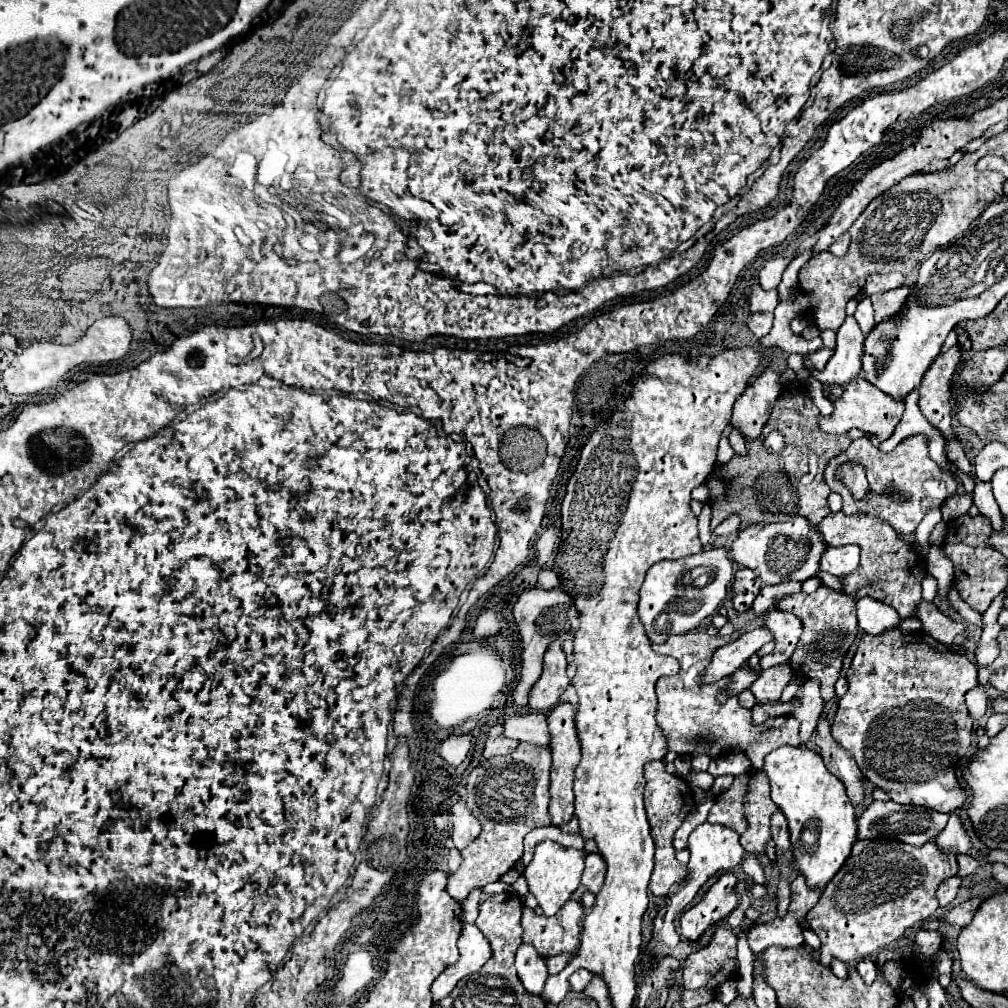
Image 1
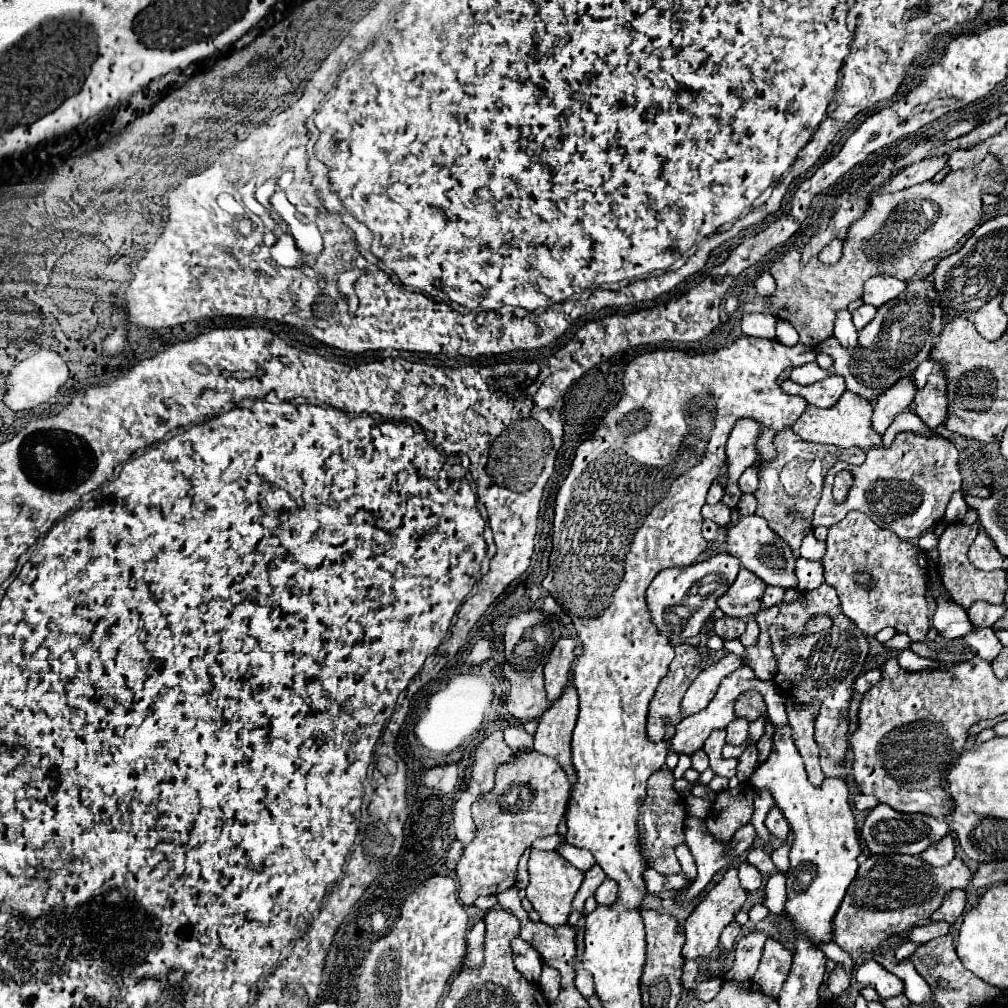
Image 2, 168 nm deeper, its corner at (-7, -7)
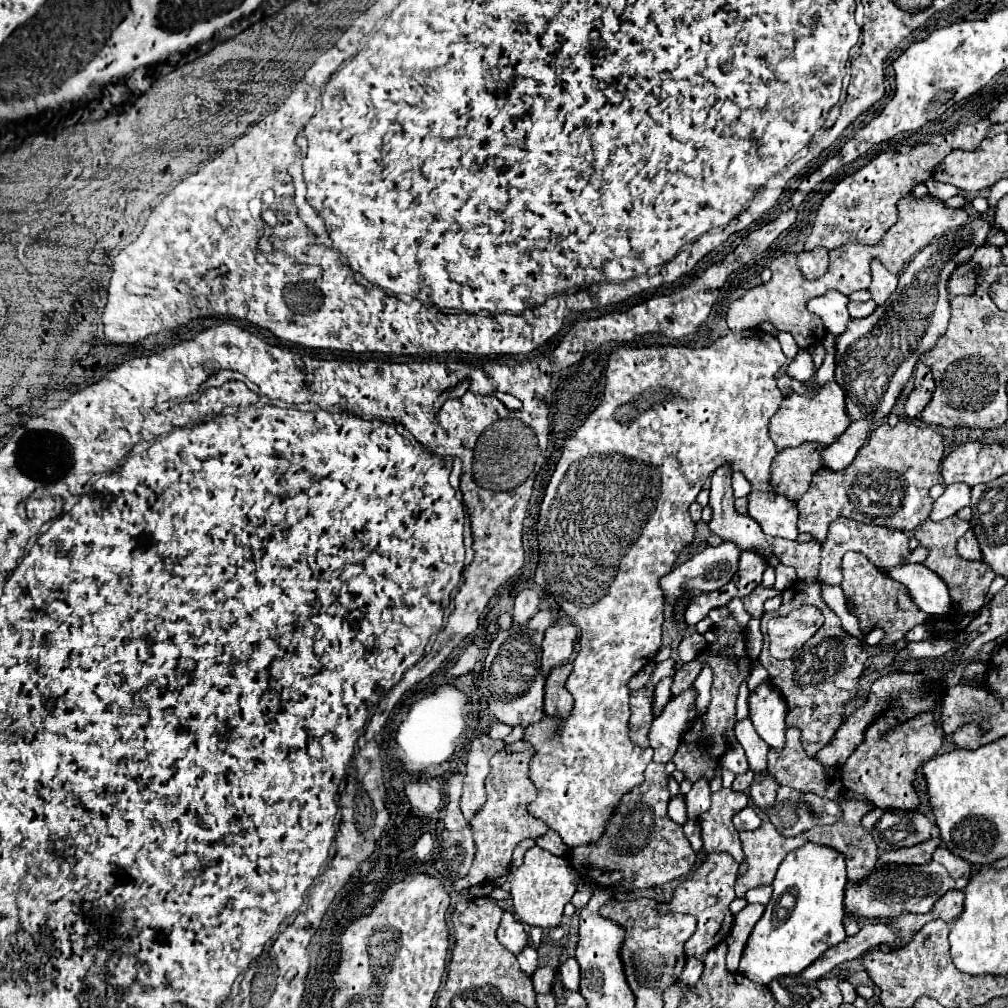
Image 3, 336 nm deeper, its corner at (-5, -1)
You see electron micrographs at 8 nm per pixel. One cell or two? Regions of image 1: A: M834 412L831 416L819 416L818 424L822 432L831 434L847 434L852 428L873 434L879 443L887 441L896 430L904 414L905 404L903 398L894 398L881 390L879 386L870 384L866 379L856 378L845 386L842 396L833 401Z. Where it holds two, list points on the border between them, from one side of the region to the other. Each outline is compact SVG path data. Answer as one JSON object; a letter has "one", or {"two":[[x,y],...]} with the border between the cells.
{"A":"one"}

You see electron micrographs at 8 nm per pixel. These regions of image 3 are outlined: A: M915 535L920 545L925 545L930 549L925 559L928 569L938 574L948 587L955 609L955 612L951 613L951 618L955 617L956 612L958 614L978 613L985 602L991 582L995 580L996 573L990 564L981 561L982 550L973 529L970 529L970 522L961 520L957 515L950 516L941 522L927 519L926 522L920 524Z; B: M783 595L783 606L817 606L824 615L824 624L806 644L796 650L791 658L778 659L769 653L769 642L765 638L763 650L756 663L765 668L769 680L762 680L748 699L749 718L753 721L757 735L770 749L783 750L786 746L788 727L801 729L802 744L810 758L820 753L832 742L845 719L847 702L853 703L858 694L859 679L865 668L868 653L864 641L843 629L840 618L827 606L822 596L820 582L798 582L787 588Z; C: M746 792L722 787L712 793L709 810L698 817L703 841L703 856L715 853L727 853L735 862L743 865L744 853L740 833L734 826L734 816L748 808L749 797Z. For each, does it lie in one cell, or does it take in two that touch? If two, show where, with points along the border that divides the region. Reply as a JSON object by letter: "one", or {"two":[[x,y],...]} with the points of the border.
{"A":{"two":[[969,528],[956,543],[956,551],[964,559],[980,560]]},"B":{"two":[[769,680],[782,695],[786,703],[785,723],[787,727]]},"C":"one"}

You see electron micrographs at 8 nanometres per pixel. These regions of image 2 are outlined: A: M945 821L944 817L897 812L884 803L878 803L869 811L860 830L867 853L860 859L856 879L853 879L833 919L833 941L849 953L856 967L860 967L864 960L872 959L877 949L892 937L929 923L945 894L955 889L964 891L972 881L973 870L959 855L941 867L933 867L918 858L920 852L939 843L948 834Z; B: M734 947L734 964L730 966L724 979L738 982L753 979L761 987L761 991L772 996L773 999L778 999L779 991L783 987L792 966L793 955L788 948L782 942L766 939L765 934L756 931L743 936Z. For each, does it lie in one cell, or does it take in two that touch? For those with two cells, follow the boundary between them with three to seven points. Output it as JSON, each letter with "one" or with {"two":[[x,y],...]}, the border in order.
{"A":{"two":[[867,853],[903,853],[917,857]]},"B":{"two":[[766,939],[759,959],[752,978]]}}

